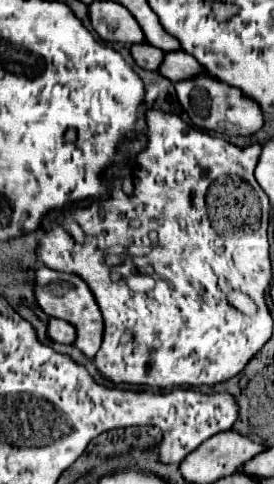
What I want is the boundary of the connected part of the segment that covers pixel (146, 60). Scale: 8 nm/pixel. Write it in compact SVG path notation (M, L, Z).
M143 43L143 45L133 45L131 47L131 55L133 59L137 61L139 67L143 69L149 69L149 71L159 71L161 67L161 59L165 57L165 53L149 43Z

